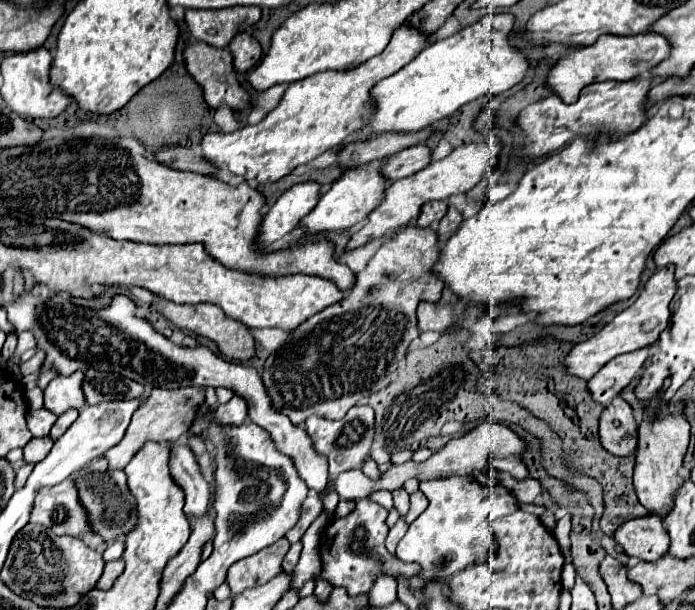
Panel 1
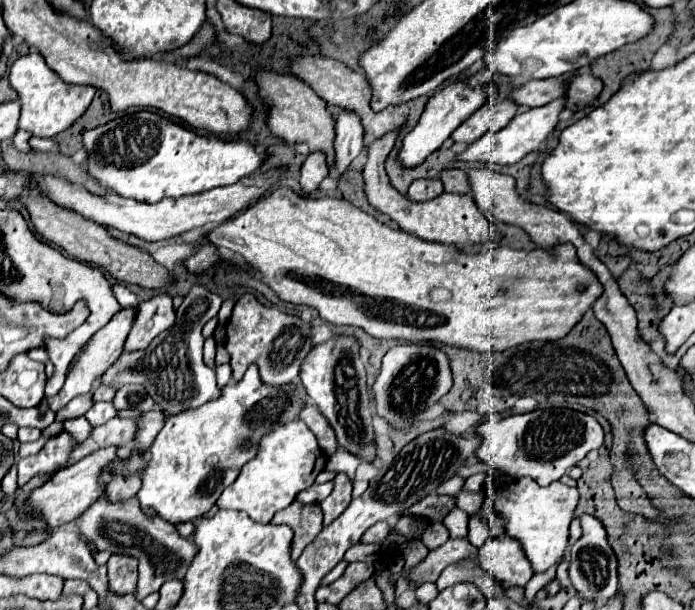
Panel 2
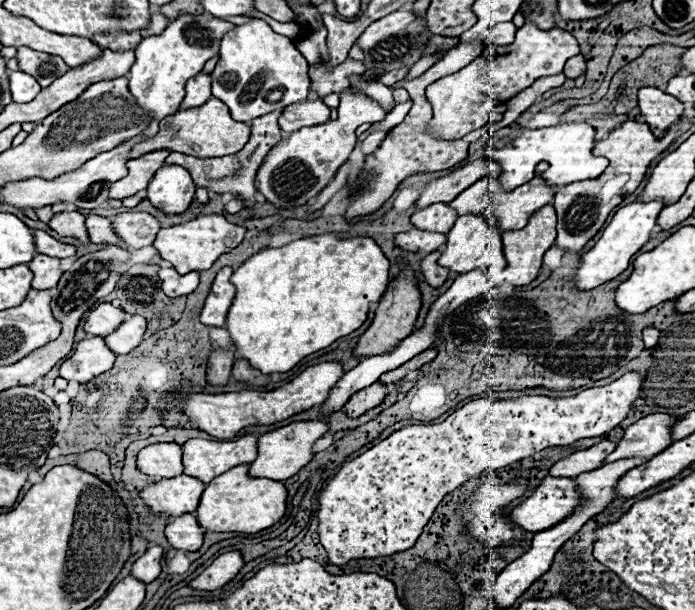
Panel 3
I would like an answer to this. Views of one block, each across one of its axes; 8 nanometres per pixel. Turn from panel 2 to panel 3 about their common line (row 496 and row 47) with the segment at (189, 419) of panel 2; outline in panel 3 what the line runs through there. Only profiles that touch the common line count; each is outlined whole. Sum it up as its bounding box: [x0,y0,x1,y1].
[128,14,234,122]

